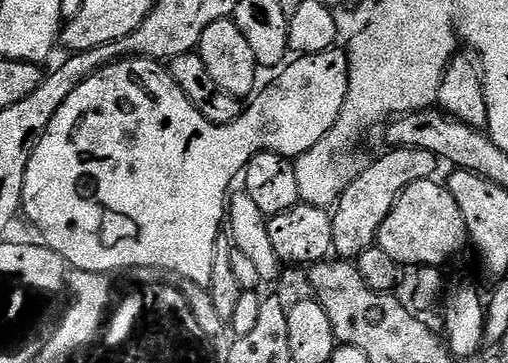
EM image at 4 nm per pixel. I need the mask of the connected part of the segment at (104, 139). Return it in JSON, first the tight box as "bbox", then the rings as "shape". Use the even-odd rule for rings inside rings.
{"bbox":[21,49,348,287],"shape":[[[345,49],[325,50],[319,54],[298,56],[293,60],[294,63],[291,61],[277,71],[279,74],[275,82],[268,83],[266,87],[263,85],[253,95],[252,101],[243,109],[242,115],[232,120],[232,124],[219,126],[212,124],[212,120],[200,116],[200,112],[196,112],[192,100],[188,100],[188,96],[180,92],[180,84],[176,84],[176,80],[163,63],[153,62],[150,58],[131,56],[123,58],[120,62],[114,62],[111,66],[105,66],[100,72],[88,76],[88,80],[84,80],[84,84],[80,84],[76,92],[72,92],[72,96],[64,100],[64,104],[60,104],[56,116],[52,116],[48,132],[44,132],[40,144],[36,144],[32,152],[32,160],[28,160],[22,189],[21,213],[24,218],[26,214],[27,220],[42,233],[41,241],[52,247],[61,258],[76,269],[92,273],[110,273],[118,269],[156,268],[170,275],[186,278],[198,286],[209,287],[214,255],[220,246],[218,233],[221,230],[223,233],[224,230],[224,219],[228,214],[228,195],[231,193],[230,185],[233,184],[234,177],[237,174],[239,177],[257,154],[279,154],[282,158],[291,160],[299,158],[304,152],[308,152],[308,148],[312,148],[312,144],[320,144],[320,140],[328,136],[328,132],[340,116],[340,108],[344,108],[344,100],[348,96],[348,59]]]}

